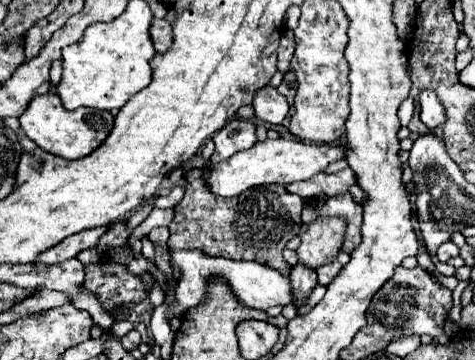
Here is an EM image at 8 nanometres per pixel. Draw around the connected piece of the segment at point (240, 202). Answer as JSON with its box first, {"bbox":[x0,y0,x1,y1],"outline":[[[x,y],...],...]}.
{"bbox":[169,169,303,275],"outline":[[[201,169],[185,173],[185,181],[185,195],[181,203],[175,205],[175,219],[169,225],[169,249],[201,249],[201,253],[213,257],[257,261],[289,275],[291,267],[283,259],[283,249],[301,227],[303,199],[299,195],[287,193],[281,185],[265,185],[249,189],[233,199],[217,197],[209,193],[205,181],[201,179]]]}

